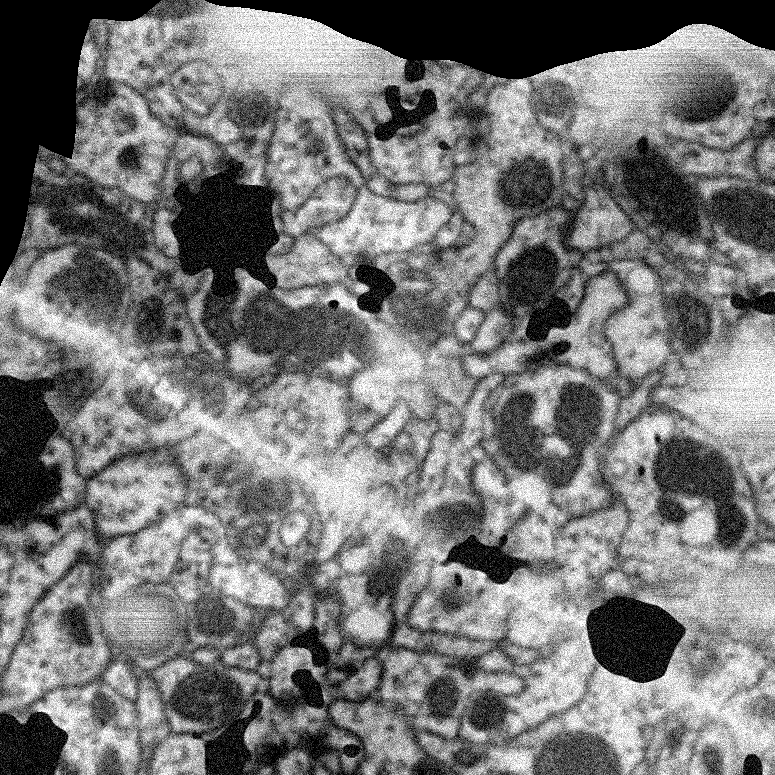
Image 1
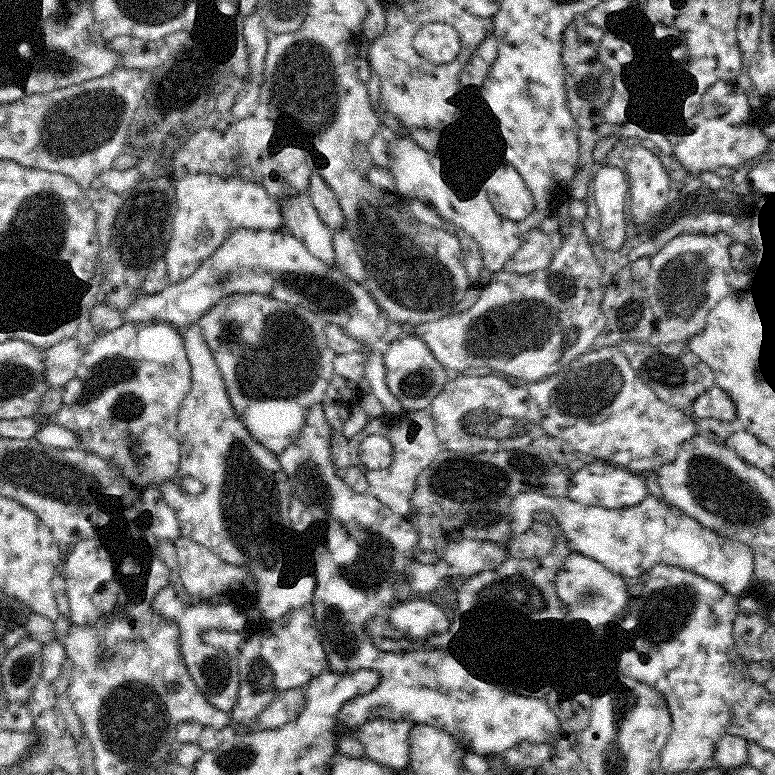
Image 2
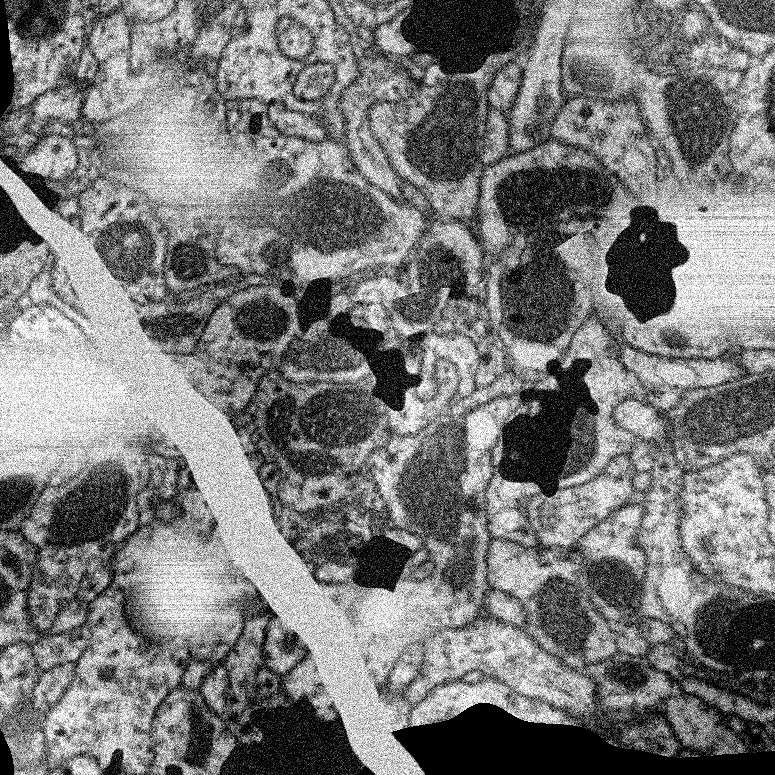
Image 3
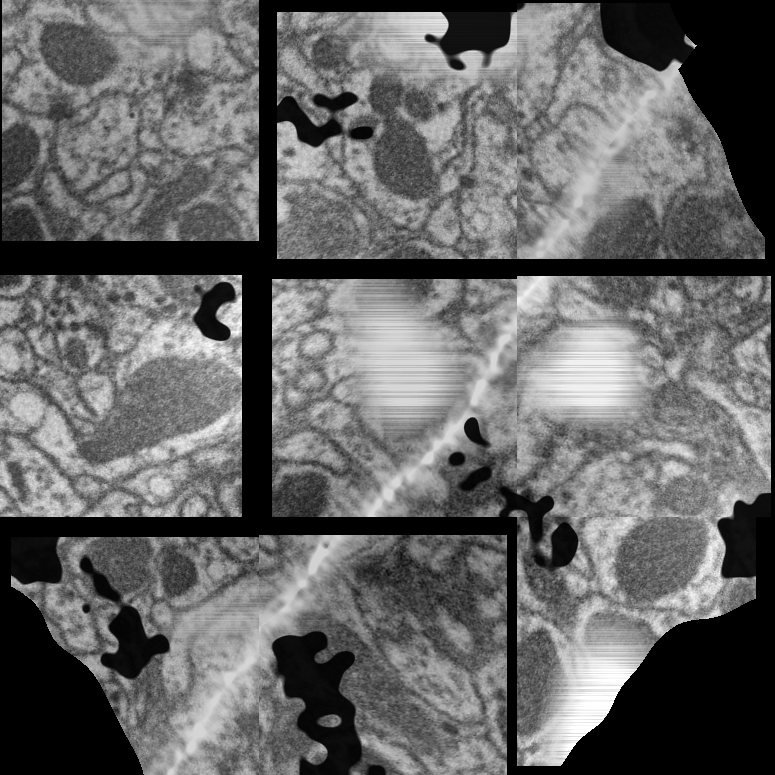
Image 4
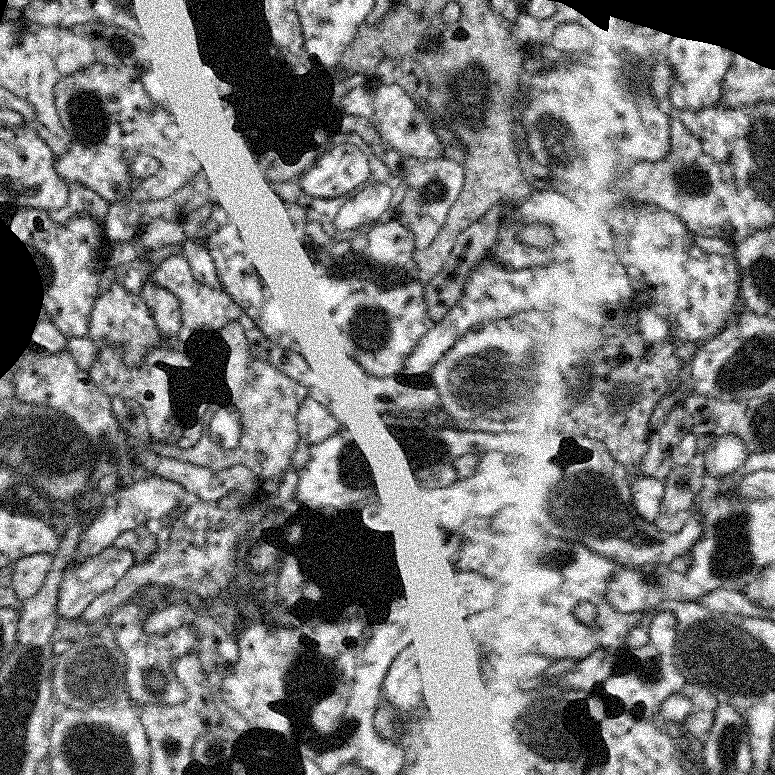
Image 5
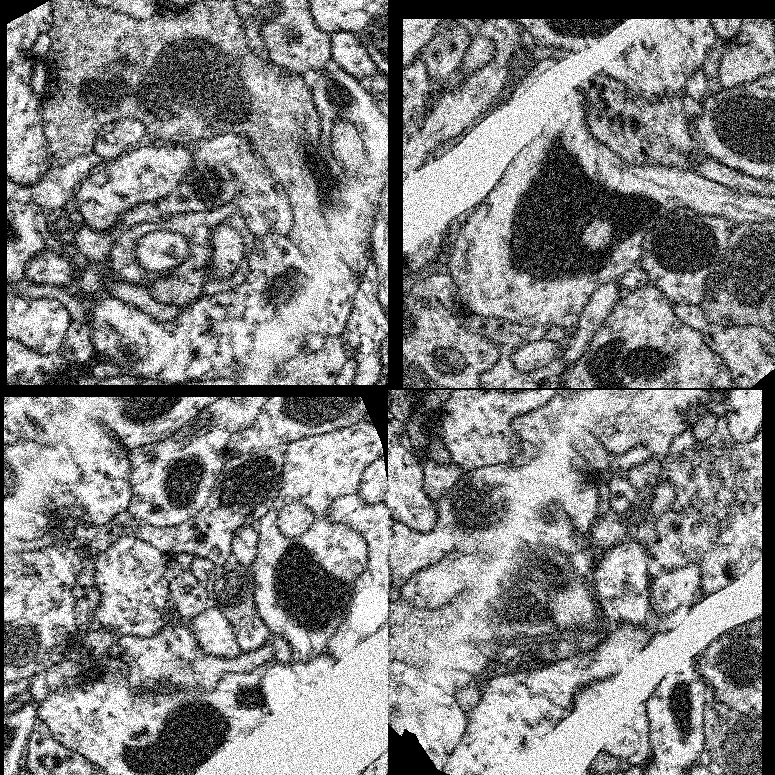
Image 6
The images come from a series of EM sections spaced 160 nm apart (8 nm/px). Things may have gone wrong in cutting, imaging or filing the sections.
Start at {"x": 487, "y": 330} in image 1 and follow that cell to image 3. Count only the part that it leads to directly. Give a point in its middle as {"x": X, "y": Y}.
{"x": 539, "y": 95}

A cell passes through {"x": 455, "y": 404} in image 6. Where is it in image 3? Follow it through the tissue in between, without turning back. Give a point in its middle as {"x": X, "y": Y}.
{"x": 293, "y": 42}

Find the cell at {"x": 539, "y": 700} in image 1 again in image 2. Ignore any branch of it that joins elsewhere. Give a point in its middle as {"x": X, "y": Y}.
{"x": 218, "y": 676}

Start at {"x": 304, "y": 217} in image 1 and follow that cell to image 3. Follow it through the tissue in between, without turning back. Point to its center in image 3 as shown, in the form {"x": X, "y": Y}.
{"x": 312, "y": 82}

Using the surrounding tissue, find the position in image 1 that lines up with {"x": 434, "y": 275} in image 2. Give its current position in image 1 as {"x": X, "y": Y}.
{"x": 411, "y": 296}

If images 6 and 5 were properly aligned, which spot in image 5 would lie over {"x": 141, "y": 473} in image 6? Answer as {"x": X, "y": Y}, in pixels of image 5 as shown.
{"x": 730, "y": 336}

